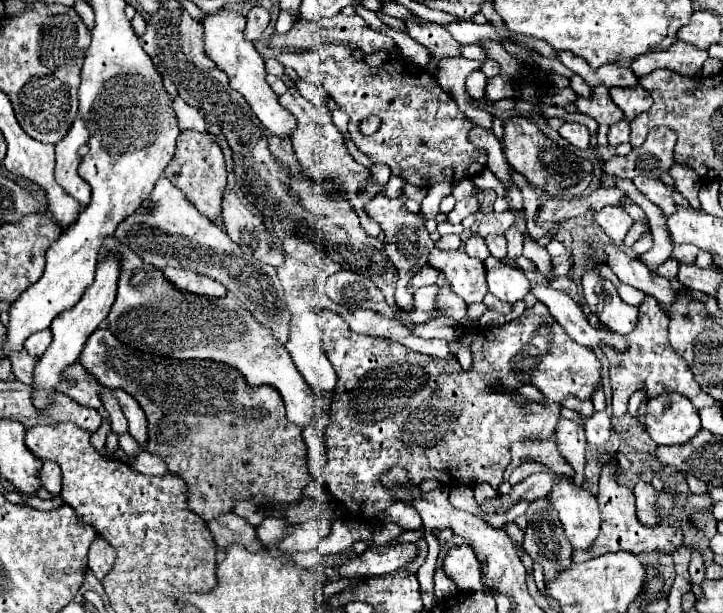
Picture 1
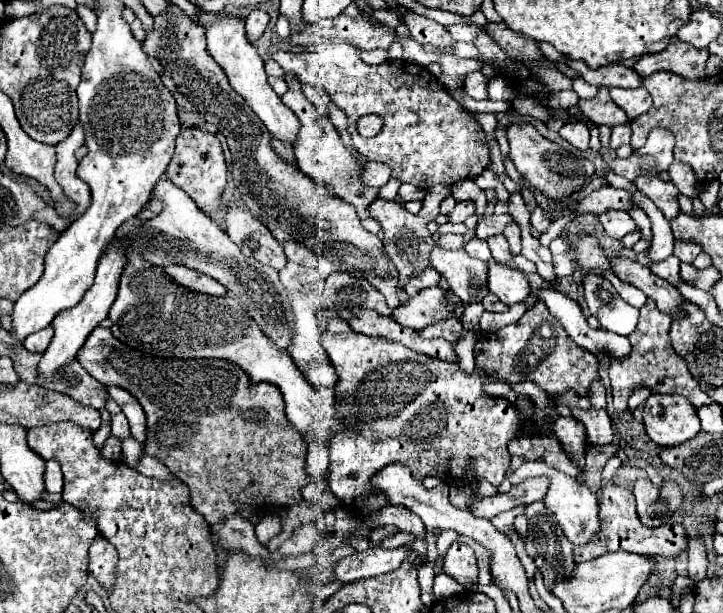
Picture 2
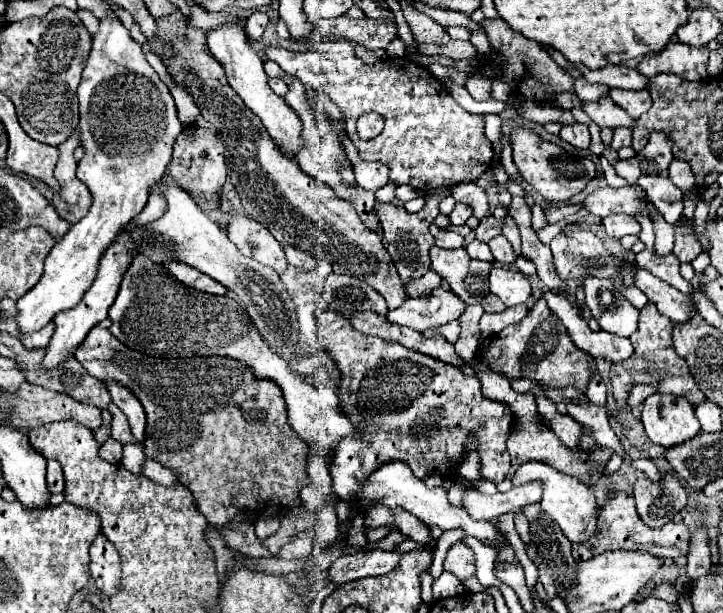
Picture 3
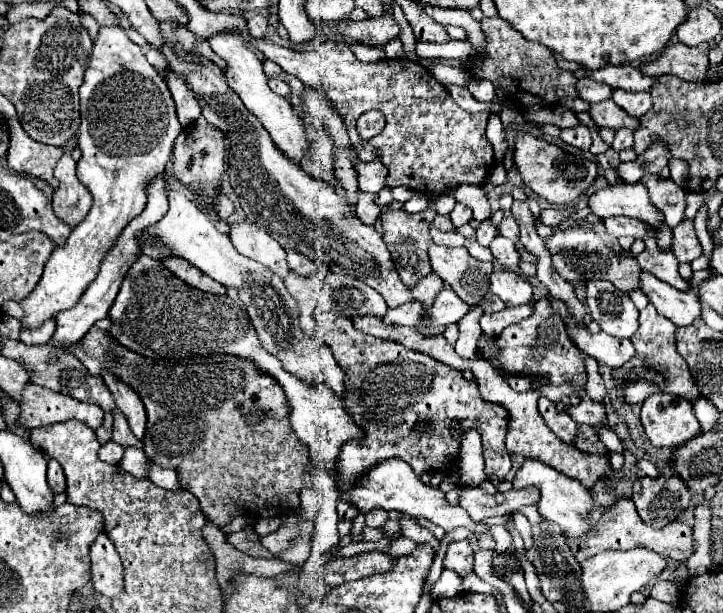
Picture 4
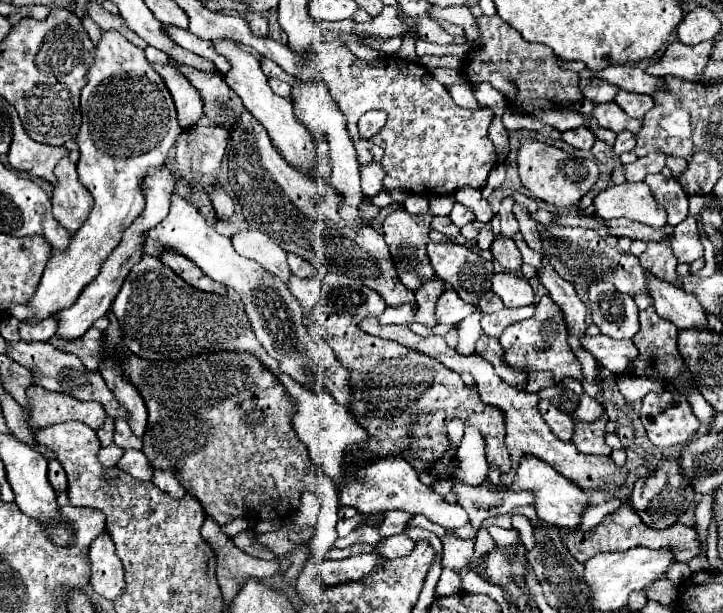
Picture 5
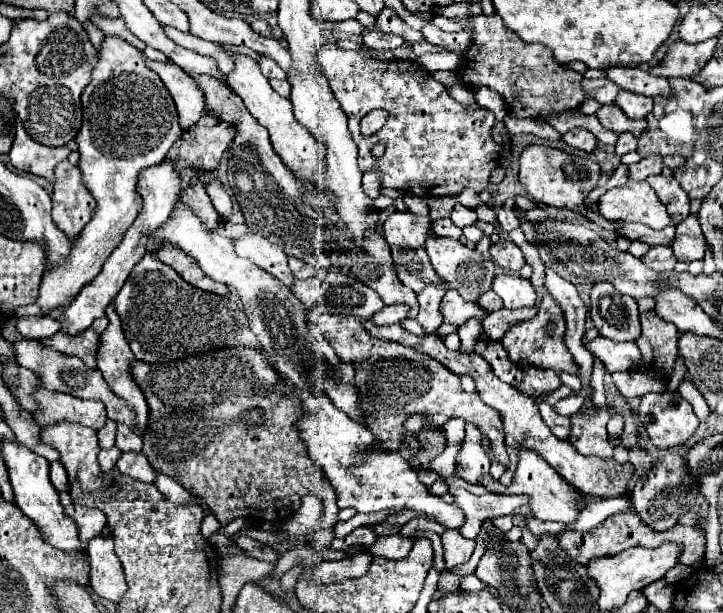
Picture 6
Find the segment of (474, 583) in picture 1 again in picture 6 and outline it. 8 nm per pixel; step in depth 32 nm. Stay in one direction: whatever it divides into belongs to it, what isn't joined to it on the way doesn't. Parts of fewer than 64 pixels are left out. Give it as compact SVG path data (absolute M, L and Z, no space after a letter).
M446 530L442 534L442 546L444 546L446 568L454 568L454 566L460 566L470 560L476 542L460 536L458 530Z

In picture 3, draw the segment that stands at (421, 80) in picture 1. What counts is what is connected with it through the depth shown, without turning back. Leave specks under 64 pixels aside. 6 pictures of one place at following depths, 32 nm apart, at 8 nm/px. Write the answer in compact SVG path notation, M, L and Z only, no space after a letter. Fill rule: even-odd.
M346 40L314 44L314 46L312 46L312 52L310 52L310 50L308 50L308 52L290 52L290 50L282 50L282 48L272 48L272 46L270 46L270 48L266 48L266 56L268 56L270 60L274 60L276 64L280 64L280 68L282 68L284 72L296 76L304 86L312 86L312 88L316 88L316 90L320 90L320 92L324 92L324 94L330 96L330 100L342 110L342 114L344 114L344 118L346 118L346 132L348 132L350 140L354 142L354 146L358 148L360 158L362 158L362 160L378 160L378 162L386 164L386 166L390 168L390 182L394 182L394 184L410 184L410 186L414 186L418 192L430 194L430 192L434 192L438 186L450 188L450 186L454 186L454 184L458 184L458 182L476 182L476 180L482 176L482 172L486 172L486 170L490 168L490 162L492 162L492 144L490 144L490 140L486 140L486 136L484 136L484 122L482 122L482 116L480 116L480 114L470 114L470 112L466 112L462 106L458 106L458 102L456 102L456 100L450 96L450 92L428 72L428 68L422 68L420 64L416 64L416 62L412 62L412 60L408 60L408 58L396 58L396 60L388 60L388 58L386 58L386 60L382 60L382 62L378 62L378 64L372 64L372 66L370 66L370 64L364 64L364 62L356 56L354 46L352 46L350 42L346 42ZM366 112L378 112L378 114L384 116L384 120L386 120L382 134L376 136L376 138L372 138L372 140L362 140L362 138L356 134L356 120L358 120L362 114L366 114Z

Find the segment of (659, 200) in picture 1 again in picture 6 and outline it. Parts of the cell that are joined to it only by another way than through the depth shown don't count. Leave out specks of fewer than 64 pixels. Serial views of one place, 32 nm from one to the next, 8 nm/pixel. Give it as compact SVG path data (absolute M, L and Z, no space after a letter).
M656 174L656 176L648 176L646 182L654 188L660 202L668 208L672 224L680 224L690 214L690 198L674 176L666 178L662 174Z

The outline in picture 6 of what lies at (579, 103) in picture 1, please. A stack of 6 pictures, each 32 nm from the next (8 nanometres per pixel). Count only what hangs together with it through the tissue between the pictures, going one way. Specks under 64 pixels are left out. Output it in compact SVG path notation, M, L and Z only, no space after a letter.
M616 104L600 106L596 118L606 130L612 132L632 132L634 136L640 136L640 132L646 128L646 120L630 120Z

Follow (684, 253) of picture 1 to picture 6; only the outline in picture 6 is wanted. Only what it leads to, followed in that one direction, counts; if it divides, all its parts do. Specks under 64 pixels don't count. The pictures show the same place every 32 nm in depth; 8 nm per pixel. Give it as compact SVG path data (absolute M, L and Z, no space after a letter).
M688 216L684 222L680 222L676 226L676 236L672 242L672 250L676 260L680 262L692 262L692 260L700 260L704 258L704 250L706 250L706 242L702 238L702 232L698 228L698 218L696 216Z

